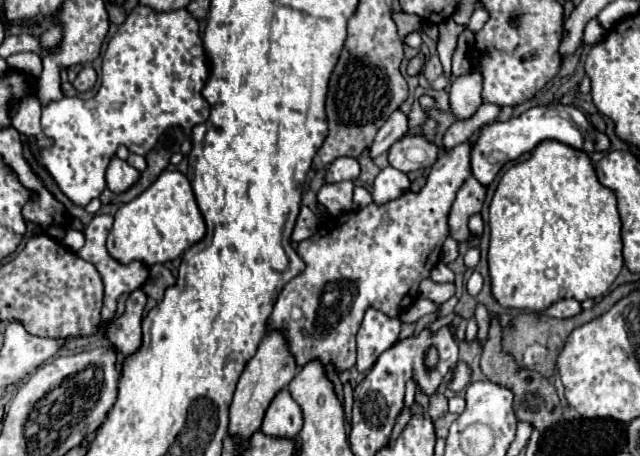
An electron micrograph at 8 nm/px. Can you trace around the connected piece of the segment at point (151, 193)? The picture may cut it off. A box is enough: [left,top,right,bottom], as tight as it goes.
[108,169,206,265]

